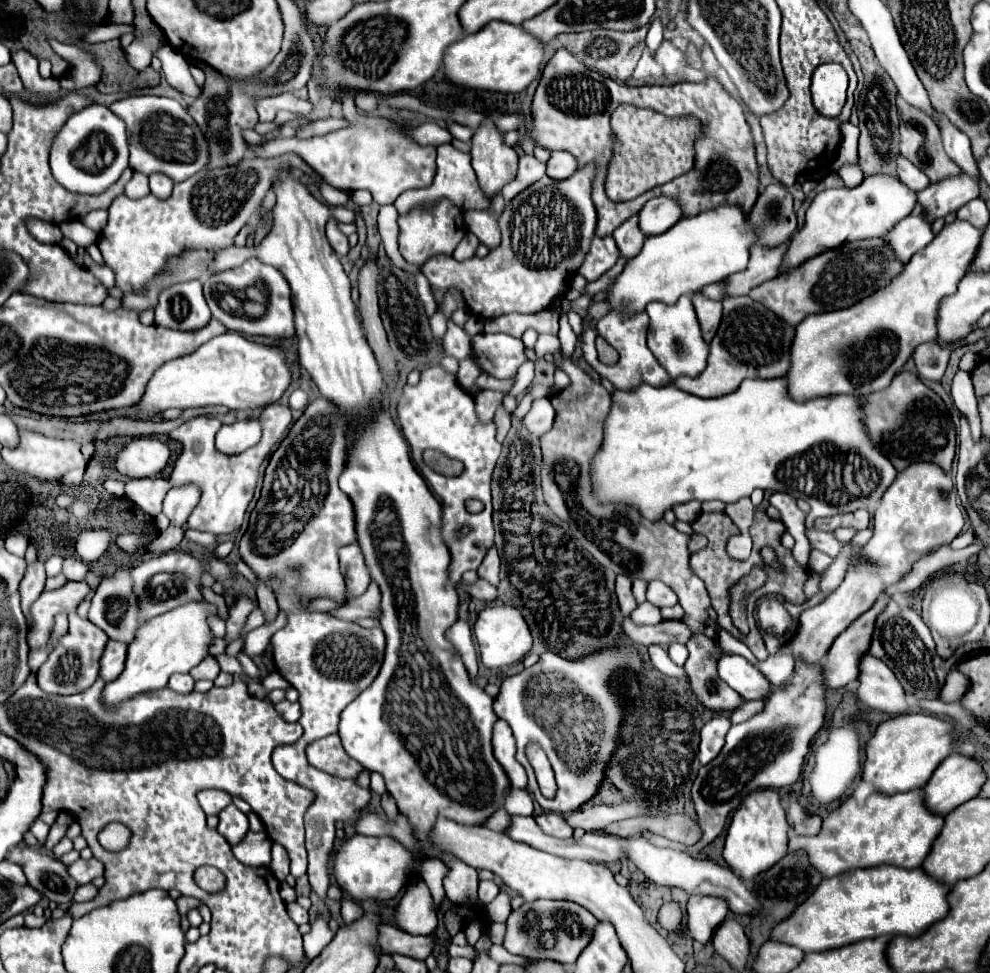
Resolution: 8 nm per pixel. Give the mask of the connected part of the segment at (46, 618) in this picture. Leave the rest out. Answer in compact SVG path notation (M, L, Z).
M66 582L66 586L58 590L44 590L36 606L32 606L32 620L36 620L36 632L28 632L30 648L42 648L54 624L56 614L76 612L80 602L88 596L90 586L86 582Z

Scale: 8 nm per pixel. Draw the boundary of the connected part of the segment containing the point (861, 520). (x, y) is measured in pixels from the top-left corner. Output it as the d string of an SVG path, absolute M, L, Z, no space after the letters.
M856 510L852 514L840 514L840 516L834 516L834 518L820 518L816 522L828 522L828 532L836 530L840 526L850 526L850 528L862 530L870 524L870 514L868 514L868 510Z

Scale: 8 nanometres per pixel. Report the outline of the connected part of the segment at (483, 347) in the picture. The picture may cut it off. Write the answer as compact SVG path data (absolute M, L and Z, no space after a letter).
M476 334L472 338L470 358L484 374L498 380L514 378L516 370L528 360L524 342L508 334Z

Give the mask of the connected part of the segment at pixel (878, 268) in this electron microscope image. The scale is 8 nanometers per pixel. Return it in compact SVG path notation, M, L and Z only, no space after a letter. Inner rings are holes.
M884 238L856 240L840 248L822 252L788 270L784 276L752 288L750 298L764 302L764 306L780 314L782 320L788 320L790 324L800 324L810 314L850 308L852 304L868 298L876 290L888 286L902 270L904 264L898 260L898 256Z

